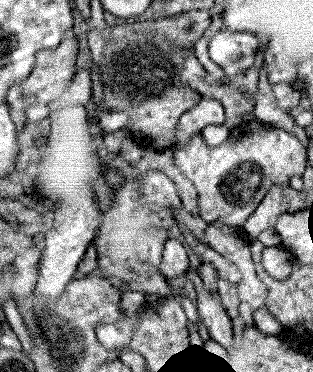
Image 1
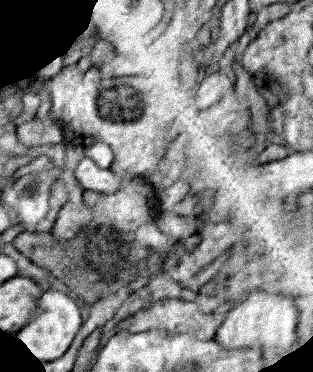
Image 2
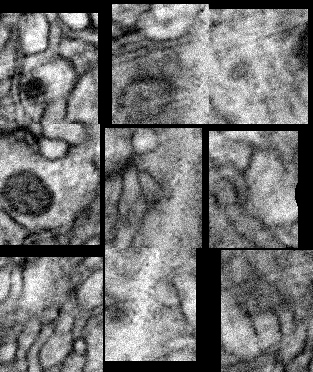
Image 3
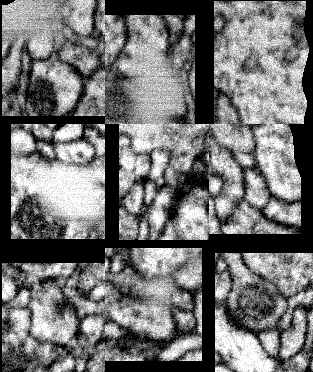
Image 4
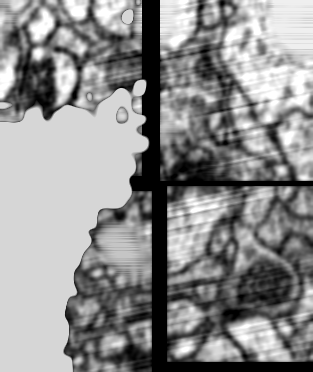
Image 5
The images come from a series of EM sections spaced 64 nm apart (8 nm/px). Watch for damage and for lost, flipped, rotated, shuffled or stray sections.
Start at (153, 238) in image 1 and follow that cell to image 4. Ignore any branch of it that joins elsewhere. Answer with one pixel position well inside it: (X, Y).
(144, 318)

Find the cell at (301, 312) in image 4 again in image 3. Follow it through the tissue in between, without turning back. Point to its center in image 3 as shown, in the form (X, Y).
(292, 345)

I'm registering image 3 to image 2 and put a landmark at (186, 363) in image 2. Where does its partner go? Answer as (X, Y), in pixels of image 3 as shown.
(266, 114)

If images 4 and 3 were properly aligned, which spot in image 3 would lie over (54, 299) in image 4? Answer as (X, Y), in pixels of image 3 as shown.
(50, 264)

